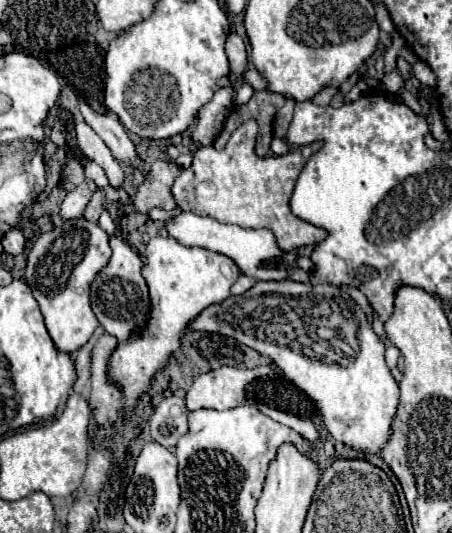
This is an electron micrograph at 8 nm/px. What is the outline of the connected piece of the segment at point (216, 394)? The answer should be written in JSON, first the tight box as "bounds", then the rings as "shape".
{"bounds":[186,365,272,410],"shape":[[[268,365],[254,369],[232,368],[222,366],[218,370],[210,370],[200,374],[190,390],[186,392],[186,406],[190,410],[214,408],[214,410],[230,410],[246,402],[246,386],[250,382],[267,378],[272,369]]]}

